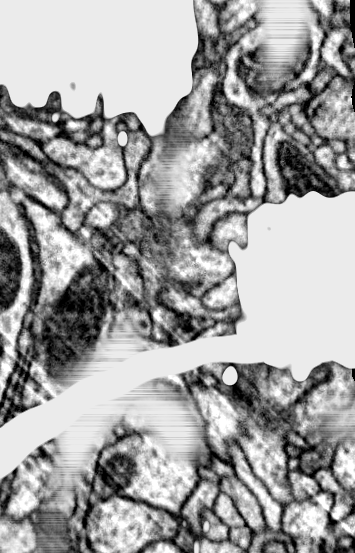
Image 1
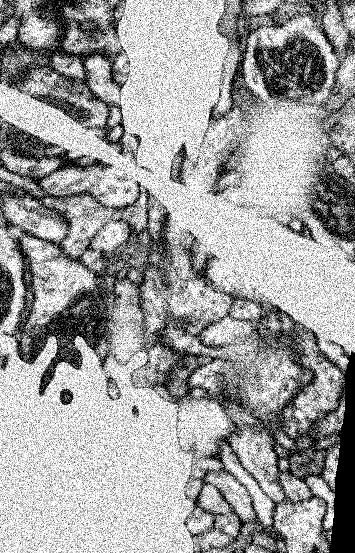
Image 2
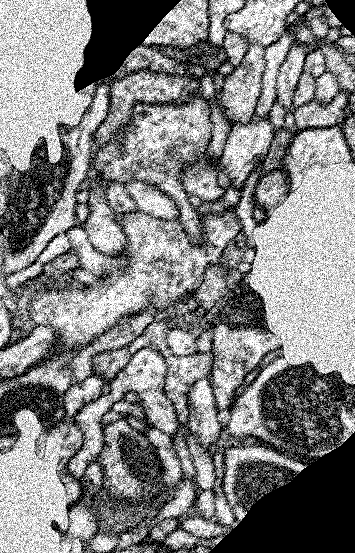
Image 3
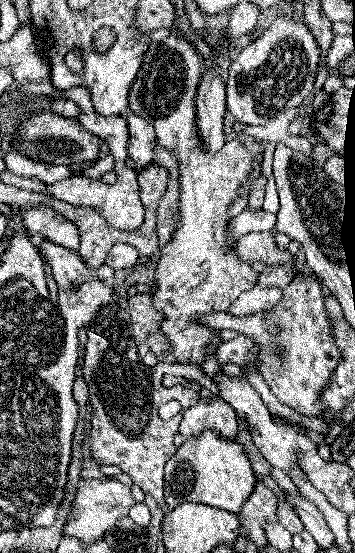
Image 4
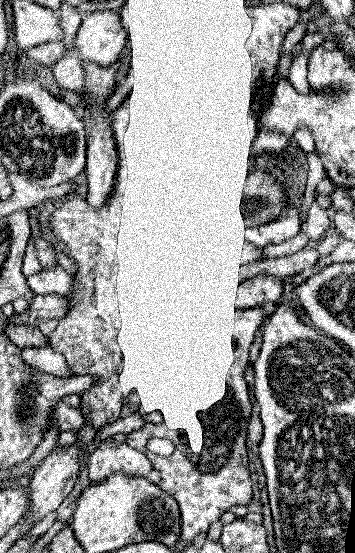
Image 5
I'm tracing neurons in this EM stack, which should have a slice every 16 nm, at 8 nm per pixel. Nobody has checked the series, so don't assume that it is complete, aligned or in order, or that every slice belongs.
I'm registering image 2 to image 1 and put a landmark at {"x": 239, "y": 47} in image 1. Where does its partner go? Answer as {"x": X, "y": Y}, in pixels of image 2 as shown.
{"x": 259, "y": 36}

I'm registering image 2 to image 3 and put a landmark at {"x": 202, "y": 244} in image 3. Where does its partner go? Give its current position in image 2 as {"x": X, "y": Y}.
{"x": 164, "y": 336}

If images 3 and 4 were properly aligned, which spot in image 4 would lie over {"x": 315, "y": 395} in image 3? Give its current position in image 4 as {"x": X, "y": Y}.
{"x": 28, "y": 349}

